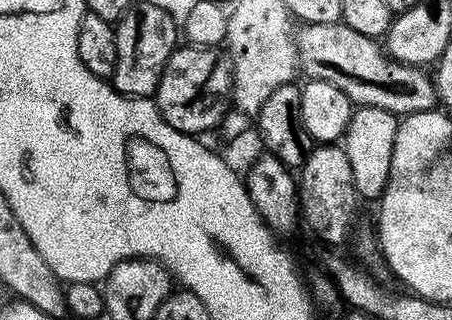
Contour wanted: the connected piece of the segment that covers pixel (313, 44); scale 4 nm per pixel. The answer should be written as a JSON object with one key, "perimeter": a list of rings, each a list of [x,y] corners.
{"perimeter":[[[303,23],[296,32],[298,66],[303,77],[340,86],[351,105],[379,108],[401,118],[412,112],[429,112],[435,107],[436,84],[425,67],[401,64],[392,59],[375,37],[365,36],[344,23]]]}

